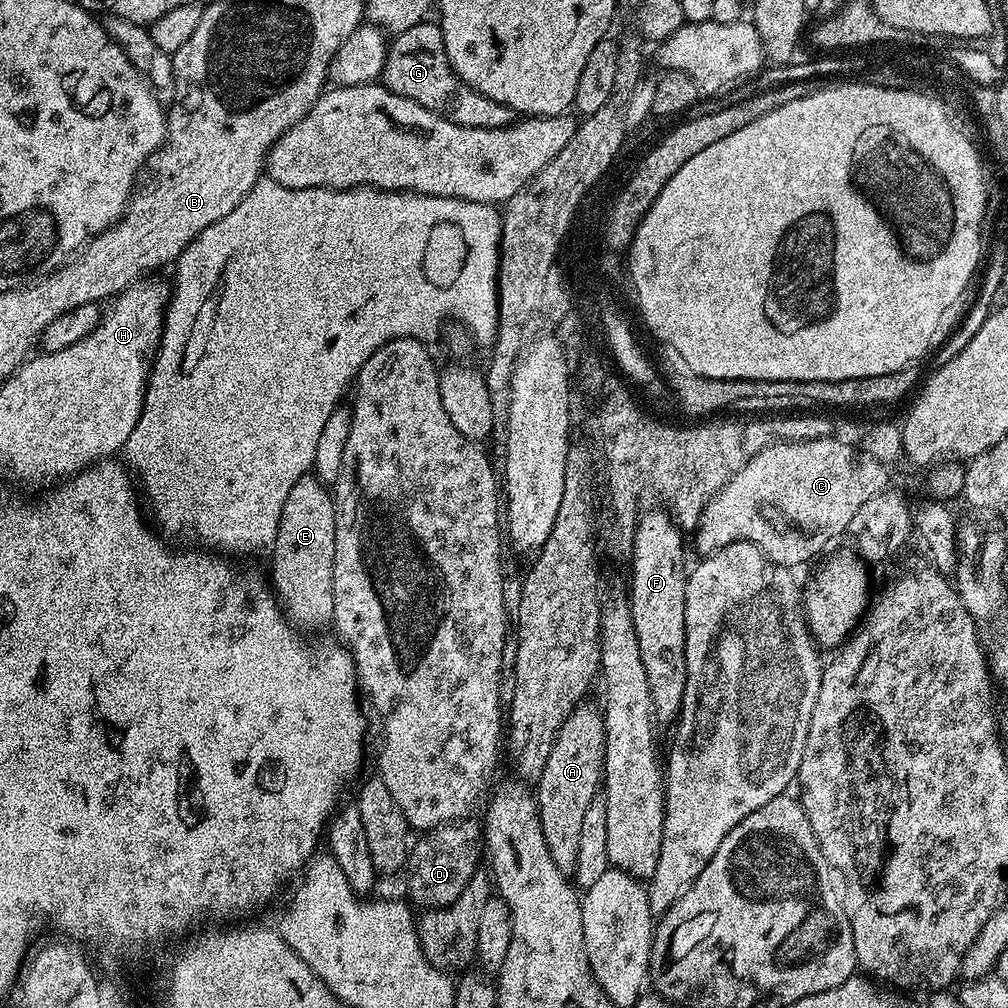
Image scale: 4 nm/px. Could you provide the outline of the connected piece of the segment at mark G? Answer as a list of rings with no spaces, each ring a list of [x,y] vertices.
[[[428,23],[415,24],[410,30],[391,37],[382,77],[384,87],[402,98],[410,98],[410,102],[418,102],[418,106],[426,106],[426,110],[458,126],[507,128],[514,120],[512,109],[502,106],[502,102],[494,102],[494,98],[486,98],[486,94],[478,94],[478,90],[462,82],[450,66],[439,23]]]

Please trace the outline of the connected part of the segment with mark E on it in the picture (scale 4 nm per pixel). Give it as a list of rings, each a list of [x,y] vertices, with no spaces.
[[[305,474],[294,482],[290,494],[286,494],[286,506],[282,506],[276,538],[270,545],[271,587],[289,621],[301,629],[316,628],[333,619],[335,537],[336,502],[333,493],[315,475]]]

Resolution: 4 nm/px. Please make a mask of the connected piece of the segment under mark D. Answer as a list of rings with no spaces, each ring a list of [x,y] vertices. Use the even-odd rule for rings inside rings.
[[[468,819],[439,823],[423,833],[415,846],[413,843],[406,861],[406,886],[409,896],[407,899],[415,907],[444,907],[454,902],[478,870],[478,860],[480,856],[482,858],[484,846],[483,829],[477,821],[475,823]]]

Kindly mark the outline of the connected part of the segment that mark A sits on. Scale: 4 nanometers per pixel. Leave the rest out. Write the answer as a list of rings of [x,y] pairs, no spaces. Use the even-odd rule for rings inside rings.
[[[589,702],[577,704],[562,722],[554,750],[546,758],[546,766],[534,784],[536,810],[550,858],[565,874],[576,871],[578,841],[582,835],[582,817],[590,802],[597,799],[604,779],[604,718],[599,707]]]

